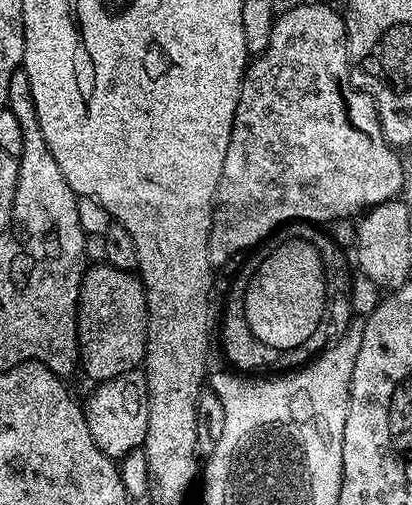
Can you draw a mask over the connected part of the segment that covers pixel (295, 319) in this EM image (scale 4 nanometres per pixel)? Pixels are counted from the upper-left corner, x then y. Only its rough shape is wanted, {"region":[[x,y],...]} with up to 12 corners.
{"region":[[312,241],[259,262],[245,311],[275,352],[318,333],[326,267]]}

